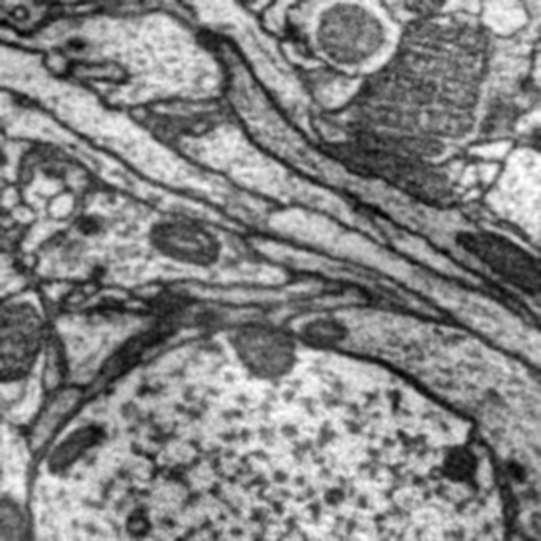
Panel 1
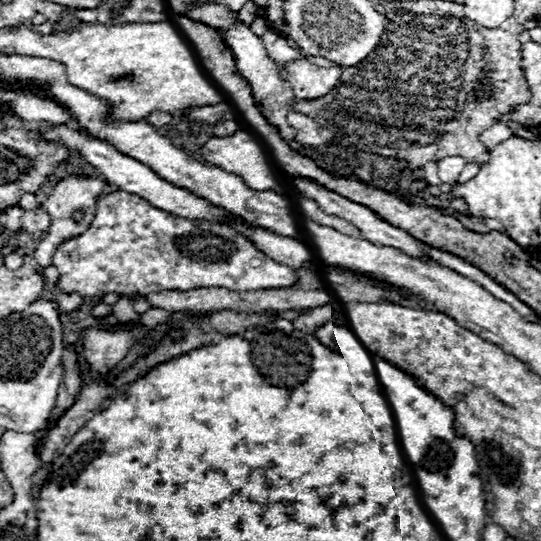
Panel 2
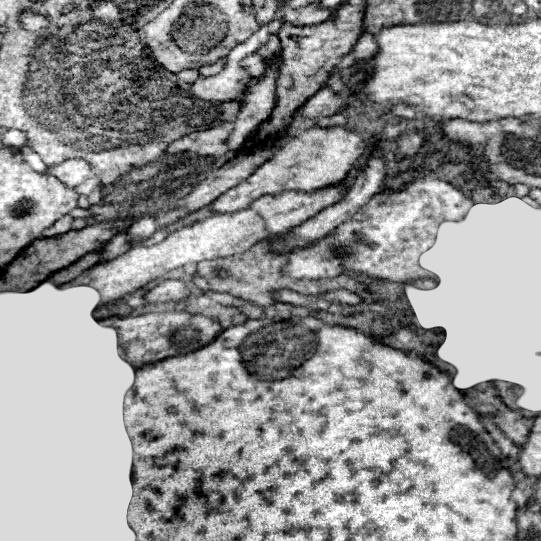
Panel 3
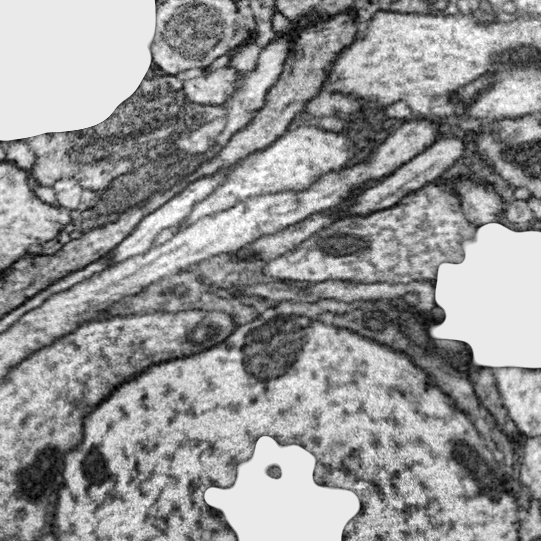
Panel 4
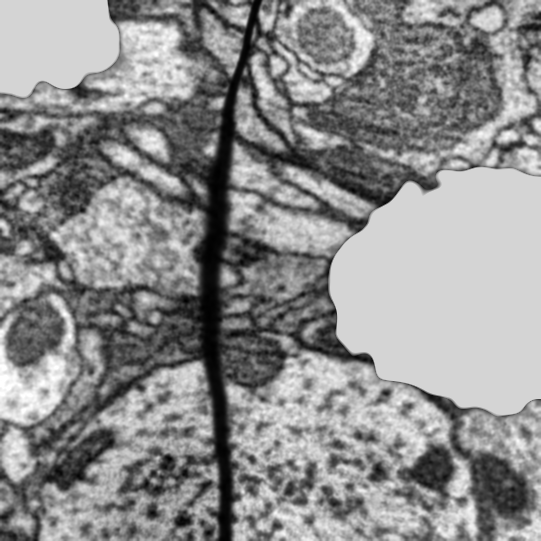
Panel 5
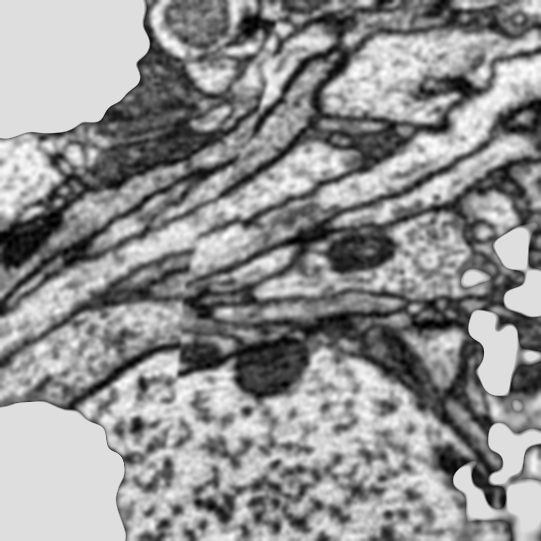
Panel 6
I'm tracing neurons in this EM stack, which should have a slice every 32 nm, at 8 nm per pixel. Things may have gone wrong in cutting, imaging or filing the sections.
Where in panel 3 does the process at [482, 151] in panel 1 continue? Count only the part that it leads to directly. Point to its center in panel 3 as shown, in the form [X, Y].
[12, 138]

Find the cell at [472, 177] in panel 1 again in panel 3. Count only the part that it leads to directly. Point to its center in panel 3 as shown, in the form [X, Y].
[72, 173]

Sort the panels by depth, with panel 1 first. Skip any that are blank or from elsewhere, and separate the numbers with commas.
1, 6, 2, 4, 5, 3

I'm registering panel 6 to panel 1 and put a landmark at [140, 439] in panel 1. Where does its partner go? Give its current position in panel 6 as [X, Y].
[393, 460]

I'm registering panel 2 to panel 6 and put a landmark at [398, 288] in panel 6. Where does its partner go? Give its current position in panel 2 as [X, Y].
[162, 283]

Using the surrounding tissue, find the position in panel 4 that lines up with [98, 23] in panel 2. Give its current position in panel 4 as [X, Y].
[454, 12]

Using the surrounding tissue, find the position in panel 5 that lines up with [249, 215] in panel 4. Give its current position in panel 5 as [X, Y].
[255, 212]

